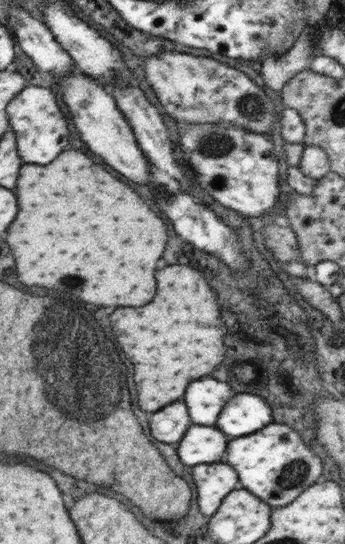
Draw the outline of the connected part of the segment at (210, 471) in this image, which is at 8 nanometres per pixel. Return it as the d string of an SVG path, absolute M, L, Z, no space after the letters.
M225 461L196 465L192 469L195 469L194 488L197 488L195 503L207 516L214 515L227 493L242 487L238 473Z

